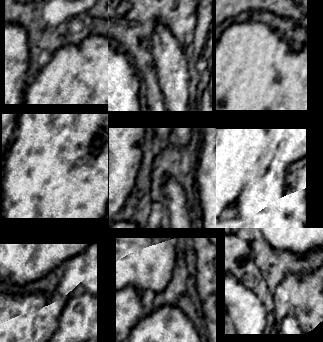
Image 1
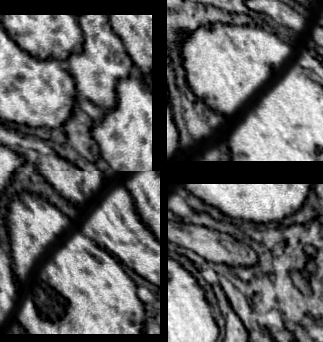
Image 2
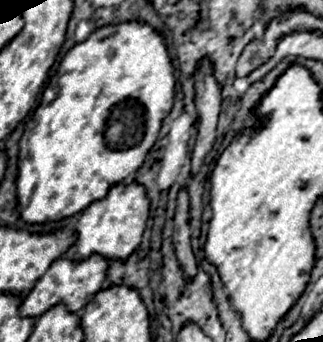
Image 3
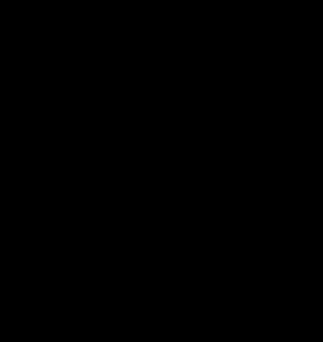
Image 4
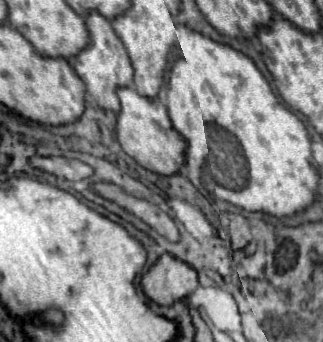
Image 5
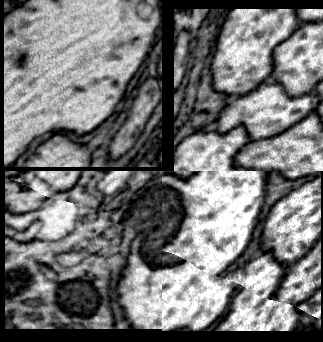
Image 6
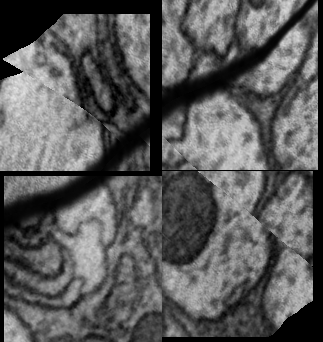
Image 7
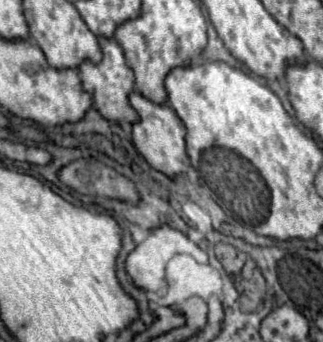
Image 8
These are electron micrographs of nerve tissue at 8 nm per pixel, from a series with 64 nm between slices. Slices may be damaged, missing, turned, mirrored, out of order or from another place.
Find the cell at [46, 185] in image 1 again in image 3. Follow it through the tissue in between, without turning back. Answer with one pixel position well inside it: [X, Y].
[99, 118]

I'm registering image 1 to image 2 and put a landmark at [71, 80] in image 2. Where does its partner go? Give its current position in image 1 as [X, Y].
[138, 321]

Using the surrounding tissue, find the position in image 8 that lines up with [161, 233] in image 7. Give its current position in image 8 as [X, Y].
[222, 211]

